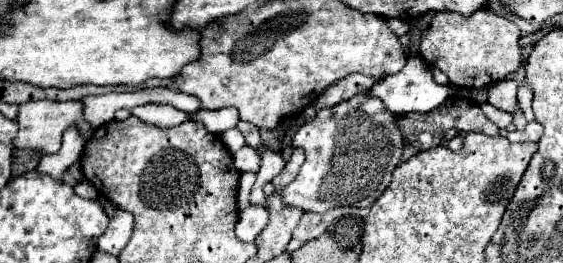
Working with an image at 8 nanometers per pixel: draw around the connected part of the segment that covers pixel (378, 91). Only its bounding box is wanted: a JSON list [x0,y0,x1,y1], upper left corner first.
[370,55,458,115]

